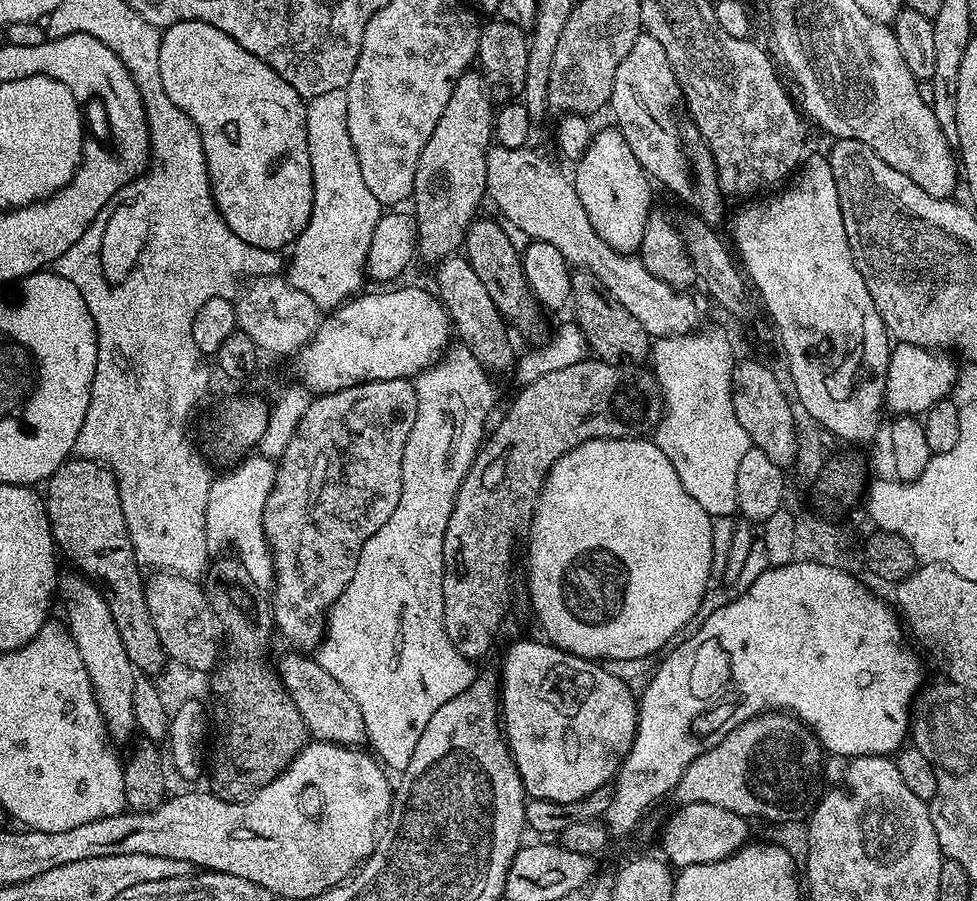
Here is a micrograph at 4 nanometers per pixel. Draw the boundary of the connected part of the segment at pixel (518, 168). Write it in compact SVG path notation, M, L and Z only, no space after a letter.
M532 146L522 148L489 147L486 153L486 196L496 203L496 208L517 228L528 235L529 241L541 240L550 242L566 258L573 269L594 274L602 286L642 326L649 337L687 336L697 331L700 324L700 308L696 300L687 291L666 286L660 278L654 278L650 270L632 254L618 252L606 246L602 238L598 238L598 230L590 226L590 218L586 214L586 206L576 193L575 183L568 180L547 160L539 156Z

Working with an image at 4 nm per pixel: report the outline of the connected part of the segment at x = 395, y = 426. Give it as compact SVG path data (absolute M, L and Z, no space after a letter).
M411 379L407 380L375 380L358 386L350 386L346 390L325 392L317 395L311 401L296 427L294 438L286 446L286 450L278 457L274 486L266 498L264 511L264 540L272 551L272 570L274 573L274 591L270 596L270 611L274 628L289 640L291 647L296 650L312 650L326 636L326 621L328 611L334 601L350 586L350 578L354 578L354 570L358 566L358 558L362 554L362 546L382 527L394 514L394 506L398 506L398 498L402 498L402 454L406 450L406 438L410 438L410 430L416 417L416 385Z

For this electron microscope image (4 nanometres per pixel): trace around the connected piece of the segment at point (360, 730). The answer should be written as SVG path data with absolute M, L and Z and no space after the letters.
M288 650L278 663L278 675L284 684L284 691L288 693L294 706L298 706L313 741L349 746L365 743L362 710L358 710L358 702L354 702L354 698L350 698L350 694L346 694L339 682L332 675L326 674L326 670L322 670L320 663L311 655Z

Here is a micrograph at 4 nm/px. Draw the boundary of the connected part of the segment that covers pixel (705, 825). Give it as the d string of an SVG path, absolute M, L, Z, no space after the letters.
M685 804L675 809L672 821L664 828L664 837L660 840L660 848L663 859L667 861L673 869L679 870L691 864L709 864L724 860L728 856L733 856L739 848L743 848L749 843L748 836L749 821L745 817L739 816L737 812L722 810L722 806L710 806L709 804Z

